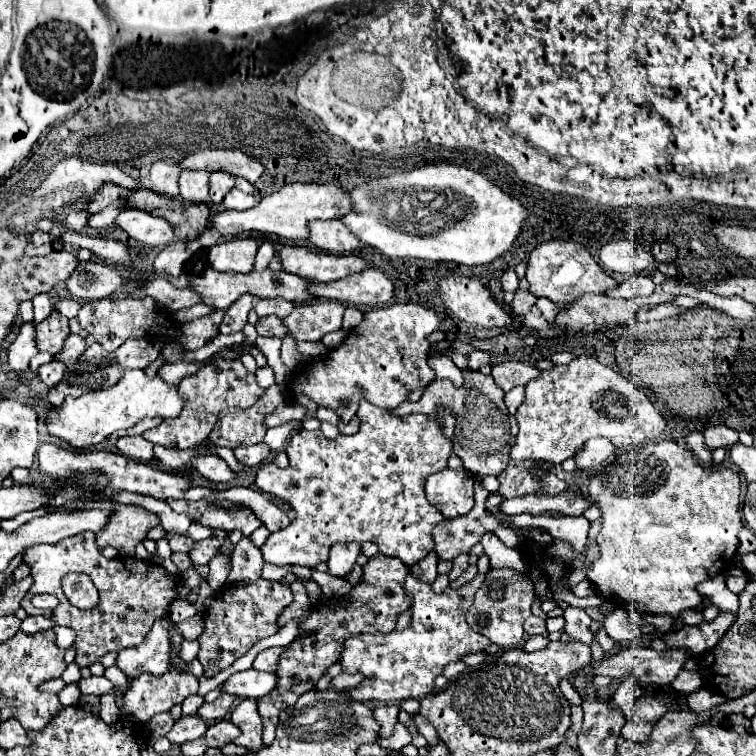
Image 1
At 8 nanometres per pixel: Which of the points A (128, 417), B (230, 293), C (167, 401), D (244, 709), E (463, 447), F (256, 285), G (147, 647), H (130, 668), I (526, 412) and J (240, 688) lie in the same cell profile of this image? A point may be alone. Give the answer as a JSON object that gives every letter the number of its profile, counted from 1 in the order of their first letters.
{"A":1,"B":2,"C":1,"D":3,"E":4,"F":2,"G":5,"H":5,"I":6,"J":7}

